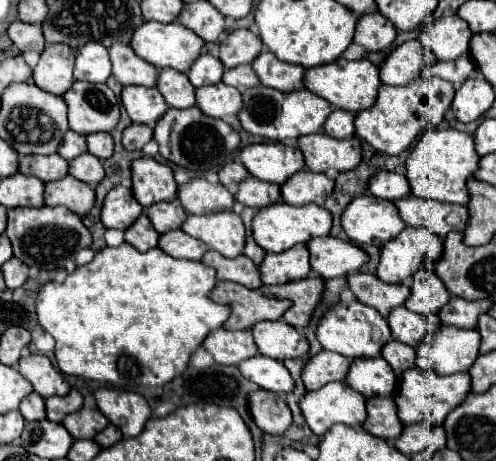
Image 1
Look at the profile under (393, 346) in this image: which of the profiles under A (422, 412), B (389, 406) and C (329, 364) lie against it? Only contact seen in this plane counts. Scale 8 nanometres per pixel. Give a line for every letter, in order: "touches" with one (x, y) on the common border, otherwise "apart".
A: touches (407, 369)
B: apart
C: apart

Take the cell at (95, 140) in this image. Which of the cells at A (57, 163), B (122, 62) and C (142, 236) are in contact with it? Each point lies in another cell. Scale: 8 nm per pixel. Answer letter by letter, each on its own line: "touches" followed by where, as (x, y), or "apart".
A: apart
B: apart
C: apart

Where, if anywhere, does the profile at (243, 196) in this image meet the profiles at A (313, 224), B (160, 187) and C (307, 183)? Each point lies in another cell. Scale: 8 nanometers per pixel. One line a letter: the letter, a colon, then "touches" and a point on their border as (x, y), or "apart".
A: touches (270, 204)
B: apart
C: touches (280, 192)

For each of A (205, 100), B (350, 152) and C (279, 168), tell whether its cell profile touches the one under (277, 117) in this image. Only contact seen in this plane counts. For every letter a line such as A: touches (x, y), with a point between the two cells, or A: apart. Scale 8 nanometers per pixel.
A: touches (242, 102)
B: touches (308, 134)
C: touches (280, 142)

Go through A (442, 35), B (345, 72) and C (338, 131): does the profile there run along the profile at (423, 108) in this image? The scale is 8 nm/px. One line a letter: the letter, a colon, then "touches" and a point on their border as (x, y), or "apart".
A: apart
B: touches (373, 103)
C: touches (354, 124)

